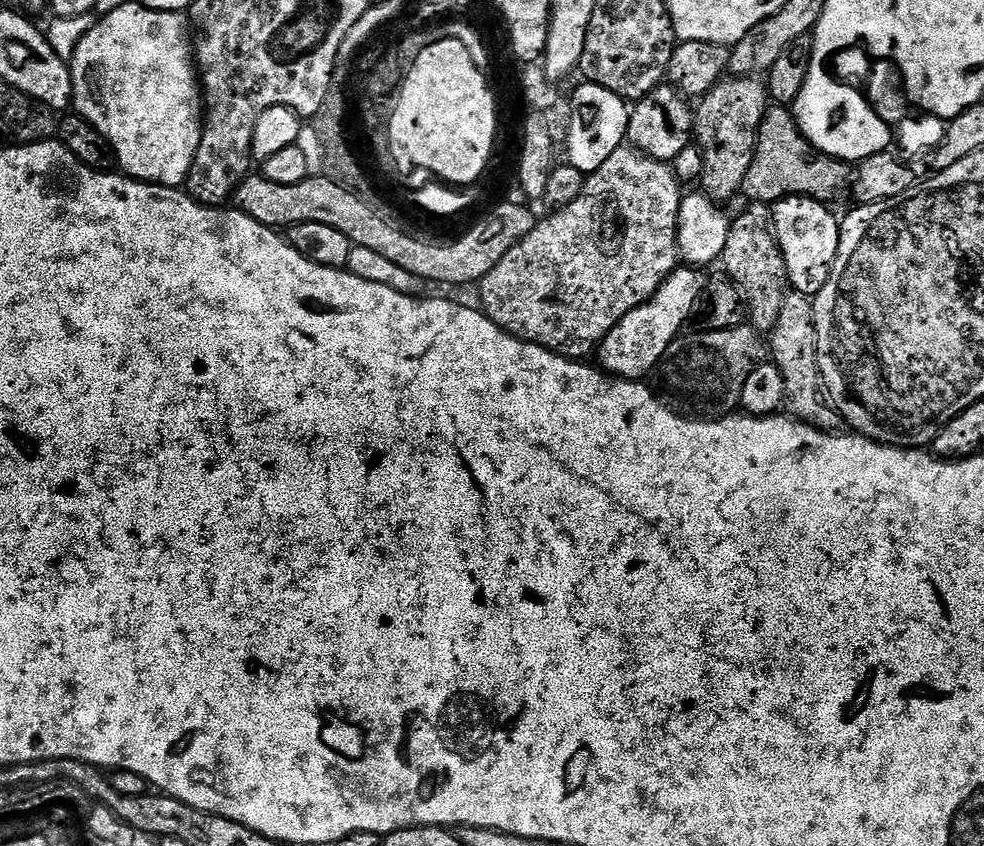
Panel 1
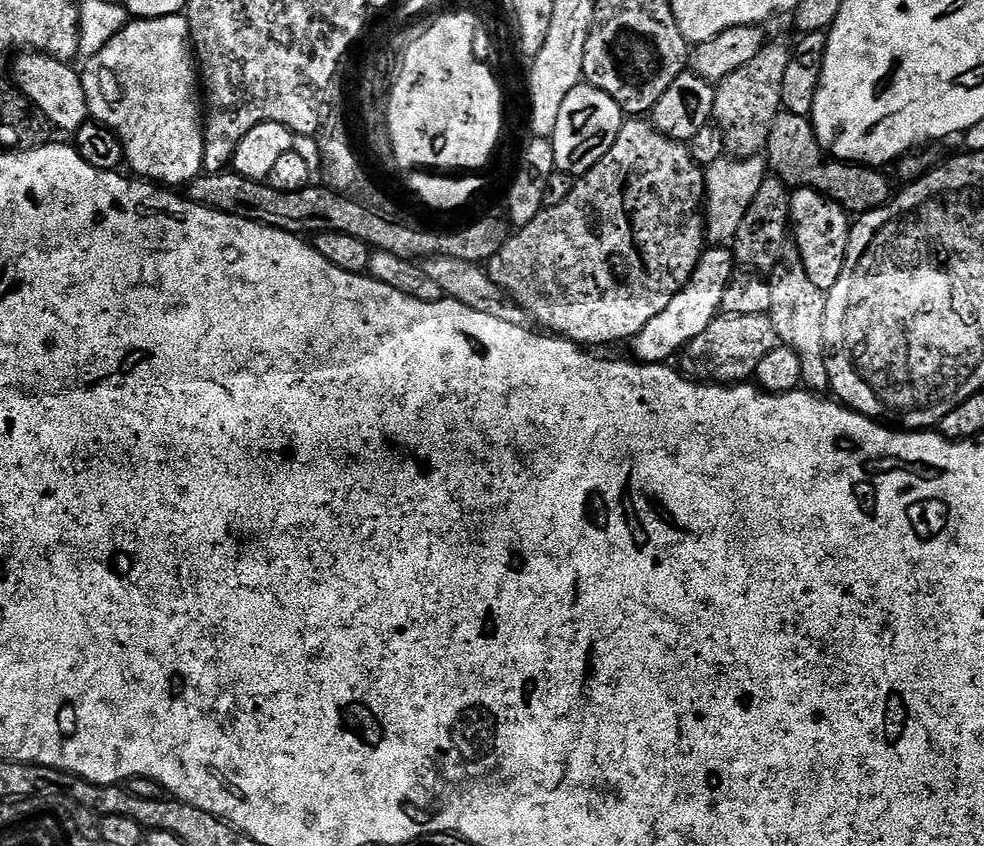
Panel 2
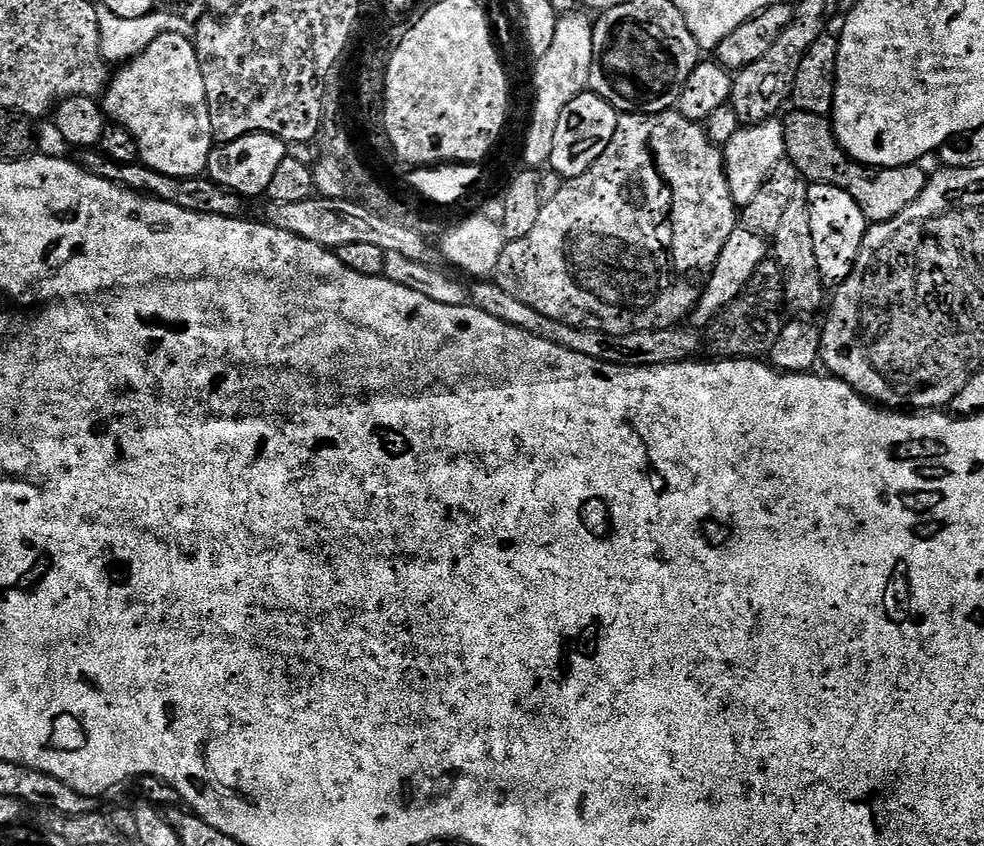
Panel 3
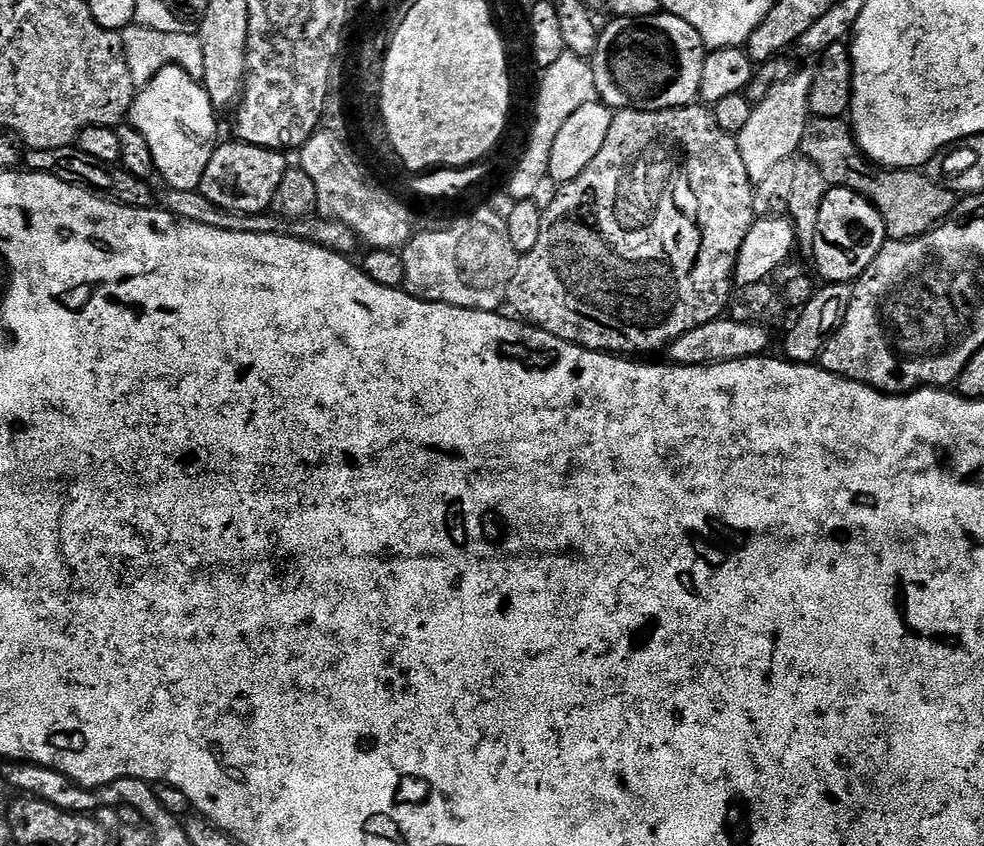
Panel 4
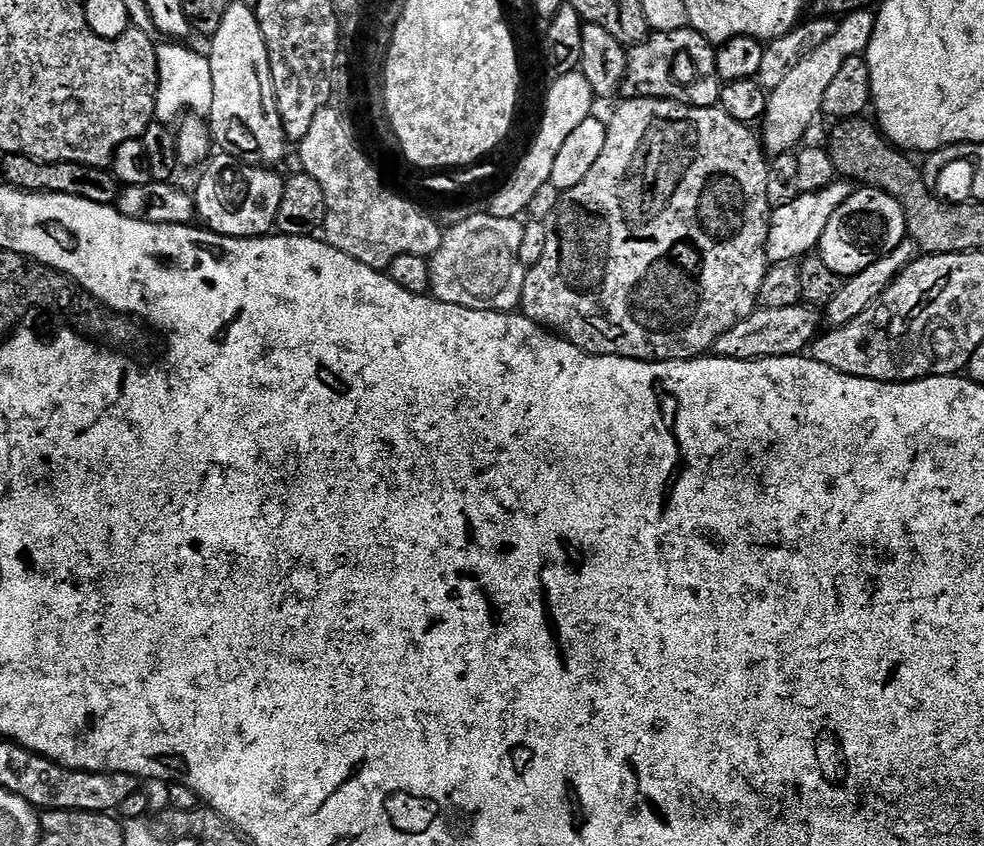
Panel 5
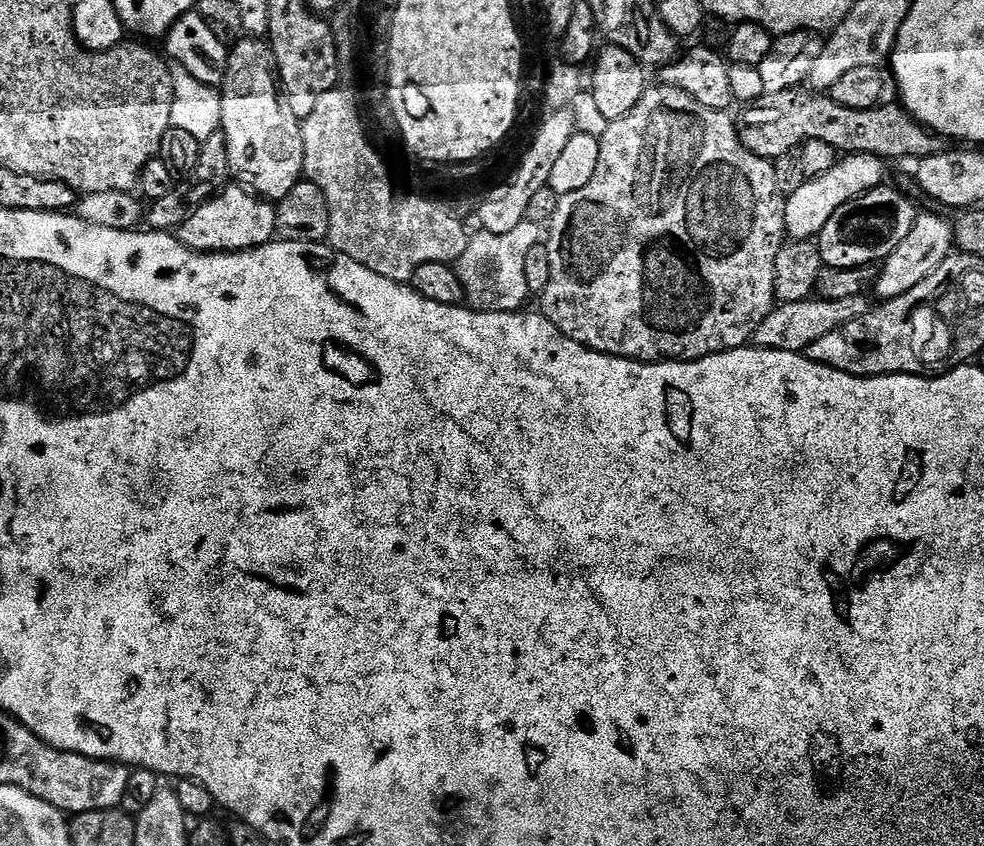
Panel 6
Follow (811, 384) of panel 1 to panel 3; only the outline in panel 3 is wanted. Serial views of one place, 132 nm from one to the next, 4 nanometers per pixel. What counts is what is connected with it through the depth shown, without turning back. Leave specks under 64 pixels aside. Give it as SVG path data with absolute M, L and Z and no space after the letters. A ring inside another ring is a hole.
M797 194L790 198L783 218L778 221L778 230L770 237L770 252L776 263L784 268L786 294L783 307L792 311L796 318L812 318L826 304L826 289L818 274L818 257L814 254L814 237L810 234L810 206L808 197ZM824 304L824 305L823 305Z

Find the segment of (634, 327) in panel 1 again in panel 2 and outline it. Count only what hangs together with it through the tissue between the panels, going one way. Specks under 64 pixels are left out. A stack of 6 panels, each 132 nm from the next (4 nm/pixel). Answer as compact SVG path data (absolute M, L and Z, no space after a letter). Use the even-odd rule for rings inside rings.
M712 246L700 257L694 274L686 282L686 286L674 298L670 298L670 306L662 310L642 326L637 336L632 337L630 347L637 361L641 364L662 364L672 359L683 349L684 345L698 338L706 326L710 326L721 311L722 296L726 294L728 283L734 275L734 256L727 247Z

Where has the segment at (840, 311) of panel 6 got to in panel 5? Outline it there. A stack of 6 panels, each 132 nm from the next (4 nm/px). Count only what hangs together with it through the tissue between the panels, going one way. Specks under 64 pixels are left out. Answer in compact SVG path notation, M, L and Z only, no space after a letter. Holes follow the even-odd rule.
M803 302L781 308L757 307L712 343L711 351L731 360L761 360L779 356L799 356L816 339L822 328L822 316L815 307Z

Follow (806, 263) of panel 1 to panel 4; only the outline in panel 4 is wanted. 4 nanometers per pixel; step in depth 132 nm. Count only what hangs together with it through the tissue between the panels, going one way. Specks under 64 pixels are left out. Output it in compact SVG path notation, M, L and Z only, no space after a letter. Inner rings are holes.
M829 187L826 198L822 198L822 210L818 214L818 234L814 234L814 246L811 259L816 259L815 271L825 277L825 281L833 284L847 284L860 279L865 270L878 258L878 254L888 243L890 237L886 230L886 222L882 222L882 214L864 196L859 196L849 188Z

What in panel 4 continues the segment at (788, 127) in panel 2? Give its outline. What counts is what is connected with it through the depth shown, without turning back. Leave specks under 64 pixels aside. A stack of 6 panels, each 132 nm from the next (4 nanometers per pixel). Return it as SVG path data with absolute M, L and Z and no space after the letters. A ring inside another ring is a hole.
M812 118L809 119L804 137L800 143L803 159L814 162L828 185L834 188L849 188L866 197L882 214L889 237L894 240L912 240L924 236L938 224L943 224L958 204L955 191L947 192L920 170L910 168L885 168L872 163L856 143L856 133L847 119Z

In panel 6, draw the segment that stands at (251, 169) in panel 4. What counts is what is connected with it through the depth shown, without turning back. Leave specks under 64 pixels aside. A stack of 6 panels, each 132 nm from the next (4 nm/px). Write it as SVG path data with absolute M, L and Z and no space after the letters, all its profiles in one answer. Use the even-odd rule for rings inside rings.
M232 182L221 188L200 209L193 211L178 229L178 239L196 252L245 252L271 244L276 236L276 204Z

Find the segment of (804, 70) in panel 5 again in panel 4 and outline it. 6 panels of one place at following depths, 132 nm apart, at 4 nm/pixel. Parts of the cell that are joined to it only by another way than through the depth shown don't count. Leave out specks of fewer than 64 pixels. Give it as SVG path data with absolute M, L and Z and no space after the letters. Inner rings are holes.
M793 71L790 79L774 86L770 94L753 107L750 122L746 122L746 127L736 136L746 174L750 174L753 185L764 181L776 163L791 160L800 152L800 143L810 119L808 103L812 78L811 71Z

